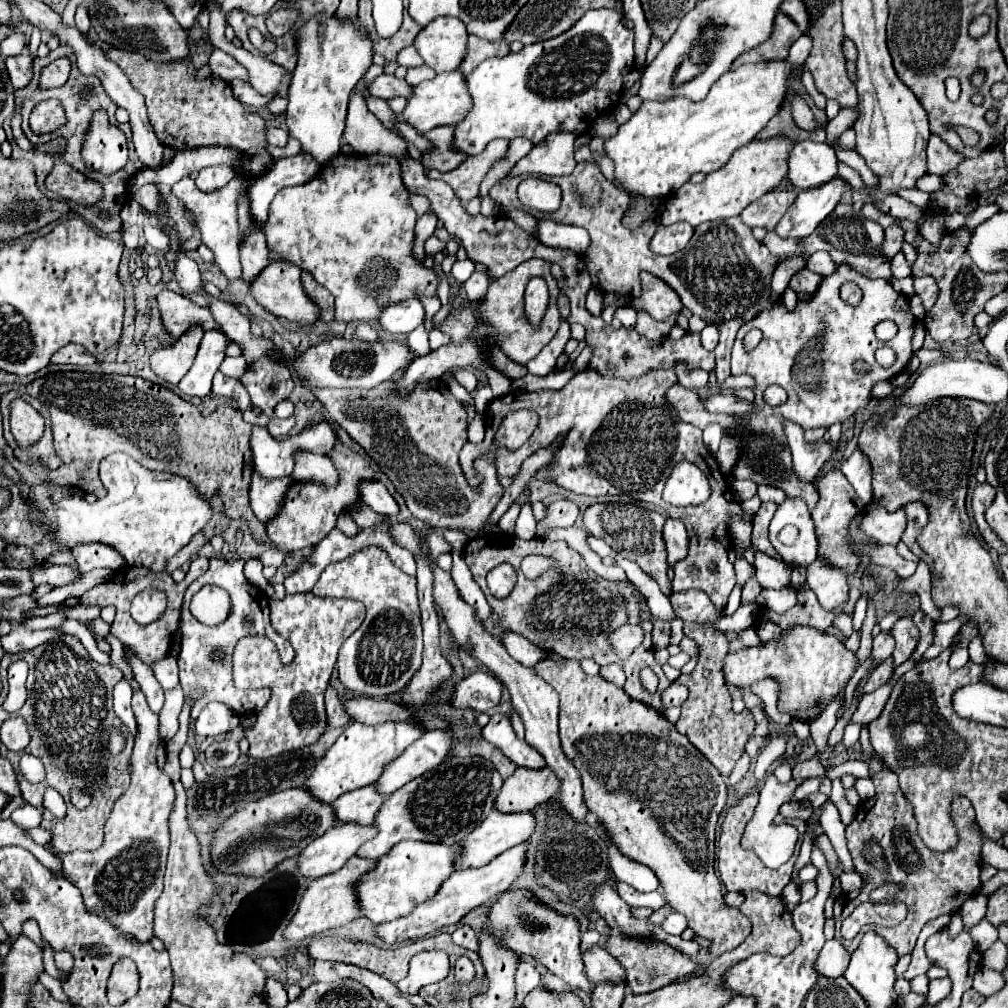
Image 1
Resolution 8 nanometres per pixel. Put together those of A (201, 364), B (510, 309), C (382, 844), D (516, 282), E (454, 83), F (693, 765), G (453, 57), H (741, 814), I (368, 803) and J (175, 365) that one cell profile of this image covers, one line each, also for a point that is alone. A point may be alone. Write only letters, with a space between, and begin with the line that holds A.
A
B D
C
E
F
G
H
I
J

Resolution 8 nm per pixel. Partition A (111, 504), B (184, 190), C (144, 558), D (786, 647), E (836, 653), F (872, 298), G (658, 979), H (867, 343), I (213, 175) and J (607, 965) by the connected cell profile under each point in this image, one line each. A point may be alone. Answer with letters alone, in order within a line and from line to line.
A C
B
D E
F H
G
I
J

